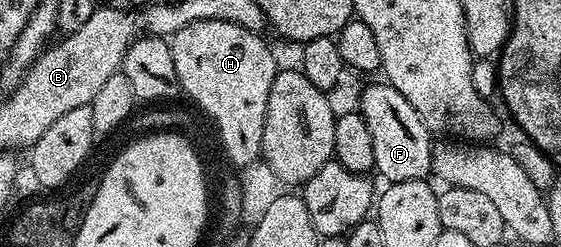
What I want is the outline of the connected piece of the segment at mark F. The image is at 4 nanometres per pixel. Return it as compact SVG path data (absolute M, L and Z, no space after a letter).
M386 83L367 85L359 97L357 111L365 119L369 135L373 135L374 172L380 173L384 182L421 181L432 172L433 135L425 127L421 115L413 111L413 103L409 103L401 91Z

